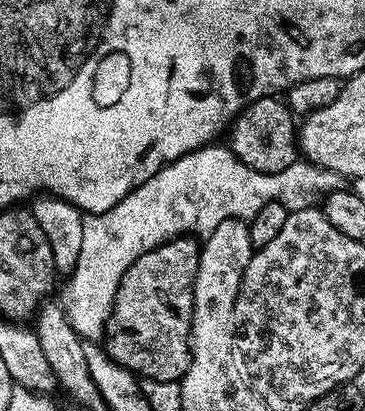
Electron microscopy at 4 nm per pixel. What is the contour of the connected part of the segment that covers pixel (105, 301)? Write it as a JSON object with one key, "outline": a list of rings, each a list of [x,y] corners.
{"outline":[[[210,145],[192,151],[189,155],[179,157],[173,163],[168,163],[155,177],[151,177],[143,185],[139,185],[119,205],[107,209],[98,215],[85,215],[83,221],[83,249],[79,249],[79,261],[75,265],[72,275],[68,276],[65,287],[63,306],[75,333],[82,340],[97,341],[105,334],[105,327],[109,323],[109,314],[113,312],[115,293],[119,289],[119,281],[123,273],[127,273],[130,265],[143,253],[154,251],[161,243],[170,239],[192,233],[197,237],[204,237],[223,225],[228,219],[244,219],[255,217],[259,209],[268,203],[282,203],[289,211],[304,211],[314,206],[313,198],[320,191],[333,187],[339,183],[338,176],[331,171],[324,171],[321,167],[314,167],[305,161],[293,163],[279,173],[259,173],[243,161],[233,156],[228,146]]]}

